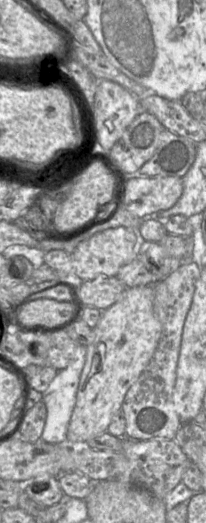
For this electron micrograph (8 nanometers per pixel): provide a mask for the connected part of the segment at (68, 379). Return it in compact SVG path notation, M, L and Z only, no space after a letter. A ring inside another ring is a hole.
M78 345L75 358L69 365L58 371L57 376L43 393L43 402L47 408L47 419L41 440L54 445L65 445L67 442L67 431L69 422L76 404L76 396L81 378L81 373L86 362L87 346Z

